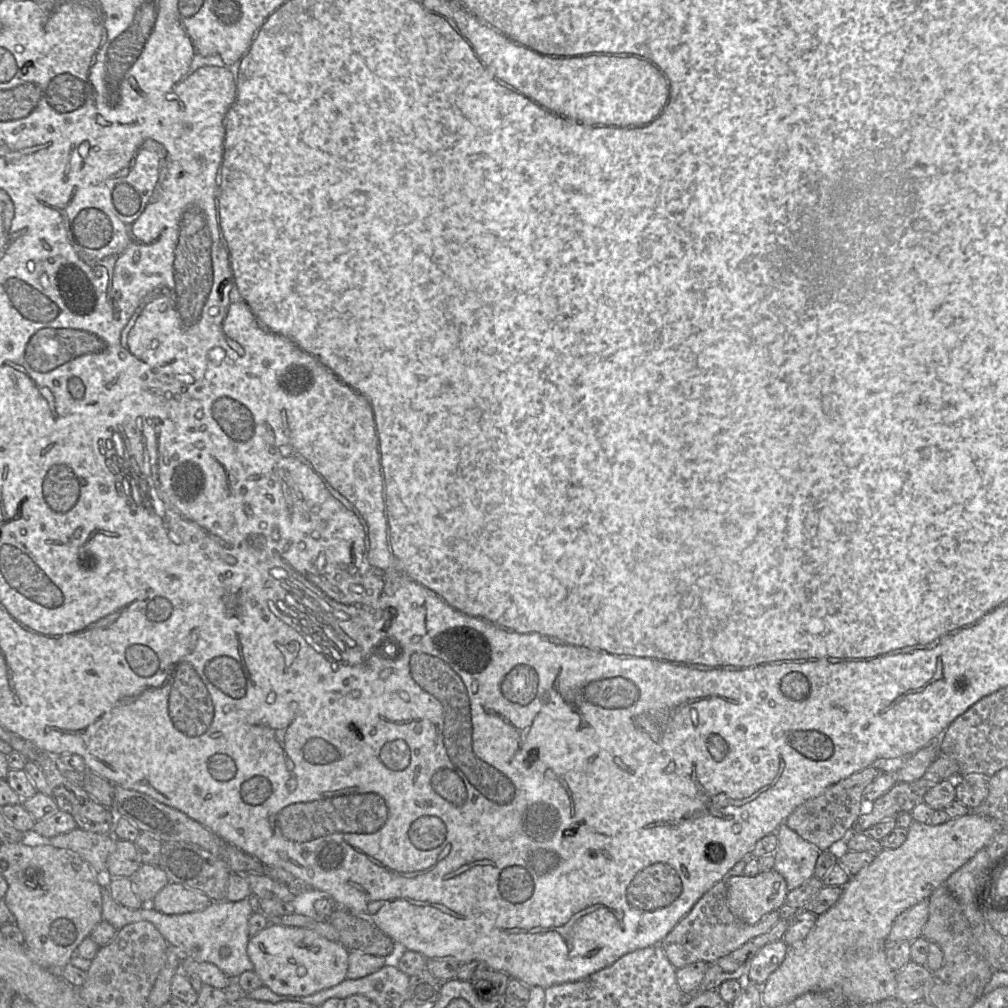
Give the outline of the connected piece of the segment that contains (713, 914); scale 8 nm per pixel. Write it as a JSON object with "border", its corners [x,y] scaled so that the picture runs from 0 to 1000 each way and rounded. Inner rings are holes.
{"border":[[[717,871],[697,887],[686,904],[657,933],[656,939],[671,962],[690,953],[706,955],[743,933],[759,927],[774,913],[772,904],[760,907],[747,918],[730,911],[722,899],[721,873]]]}

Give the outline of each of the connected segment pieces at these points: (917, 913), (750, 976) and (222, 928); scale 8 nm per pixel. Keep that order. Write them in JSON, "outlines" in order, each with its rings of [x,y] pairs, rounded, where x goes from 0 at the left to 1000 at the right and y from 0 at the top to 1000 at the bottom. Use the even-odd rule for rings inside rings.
{"outlines":[[[[922,891],[916,892],[891,908],[879,931],[879,940],[881,936],[888,936],[893,933],[905,935],[914,930],[921,909]]],[[[778,933],[758,938],[745,953],[739,974],[755,979],[762,969],[776,956],[782,938]]],[[[101,872],[101,913],[108,915],[116,923],[122,919],[145,913],[150,915],[164,931],[168,938],[173,939],[183,950],[194,954],[205,954],[215,958],[226,970],[235,971],[243,963],[251,962],[245,938],[248,933],[246,914],[251,907],[247,891],[236,895],[210,894],[203,902],[182,907],[164,907],[151,899],[141,899],[136,902],[124,900],[115,895],[106,879],[106,872]],[[221,938],[228,940],[225,950],[218,949]]]]}

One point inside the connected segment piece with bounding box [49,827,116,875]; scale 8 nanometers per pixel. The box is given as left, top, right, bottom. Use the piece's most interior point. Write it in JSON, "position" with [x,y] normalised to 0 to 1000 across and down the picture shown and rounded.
{"position":[93,841]}

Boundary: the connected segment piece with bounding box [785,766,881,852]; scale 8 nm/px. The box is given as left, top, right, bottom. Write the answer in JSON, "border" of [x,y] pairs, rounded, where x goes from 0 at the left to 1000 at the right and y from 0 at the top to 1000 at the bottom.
{"border":[[[862,760],[820,781],[813,790],[792,800],[781,811],[779,817],[798,833],[809,838],[813,845],[821,843],[825,837],[835,841],[842,826],[850,823],[849,815],[858,802],[856,786],[873,766],[872,763]]]}

